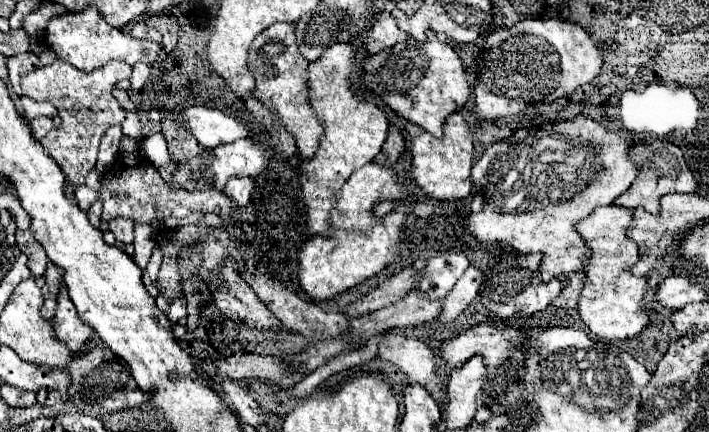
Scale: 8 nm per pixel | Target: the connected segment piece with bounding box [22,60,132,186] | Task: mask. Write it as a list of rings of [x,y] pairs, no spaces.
[[[56,60],[54,64],[38,68],[22,78],[24,96],[38,102],[50,102],[58,110],[58,116],[62,118],[60,128],[50,130],[40,140],[40,144],[46,148],[50,156],[54,156],[54,160],[58,162],[70,184],[82,186],[86,182],[88,172],[96,164],[100,138],[110,126],[124,122],[126,110],[116,102],[112,90],[120,80],[130,78],[130,74],[132,66],[120,60],[112,60],[104,68],[98,68],[90,74],[80,72],[62,60]]]

